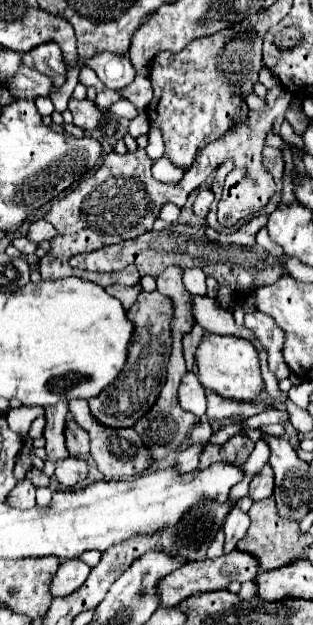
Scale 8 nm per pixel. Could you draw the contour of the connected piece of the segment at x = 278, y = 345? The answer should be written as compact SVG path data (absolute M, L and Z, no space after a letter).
M262 312L246 314L244 326L260 340L262 348L266 350L270 372L278 380L288 378L290 370L288 370L288 366L284 362L284 356L282 356L282 350L284 350L284 330L280 326L276 326L276 322L270 316L262 314Z

